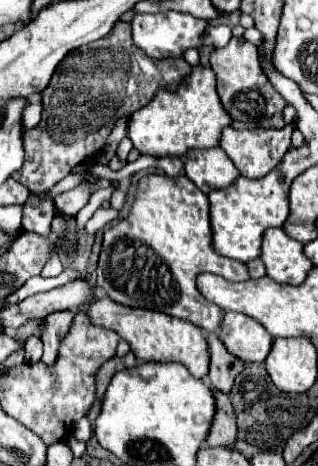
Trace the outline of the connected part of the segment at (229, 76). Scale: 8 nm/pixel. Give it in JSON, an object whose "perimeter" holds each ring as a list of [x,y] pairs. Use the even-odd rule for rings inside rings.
{"perimeter":[[[243,36],[239,38],[231,38],[231,42],[221,48],[221,50],[213,50],[209,64],[217,76],[217,94],[219,100],[225,108],[225,112],[231,116],[233,122],[245,122],[245,124],[259,124],[263,118],[271,118],[277,110],[281,112],[283,106],[287,104],[281,94],[277,94],[271,86],[271,82],[267,80],[267,76],[263,74],[261,66],[259,66],[259,52],[257,48],[247,42]]]}

